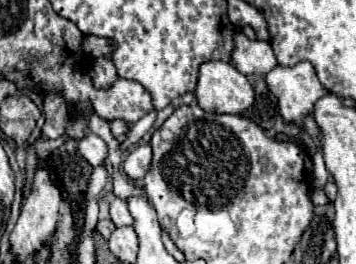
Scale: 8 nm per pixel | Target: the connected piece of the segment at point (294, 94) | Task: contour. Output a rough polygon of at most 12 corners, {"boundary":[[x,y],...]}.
{"boundary":[[310,62],[264,80],[284,122],[300,124],[328,92]]}

